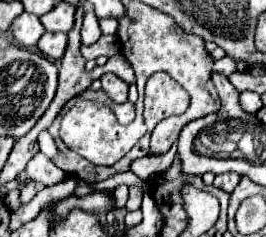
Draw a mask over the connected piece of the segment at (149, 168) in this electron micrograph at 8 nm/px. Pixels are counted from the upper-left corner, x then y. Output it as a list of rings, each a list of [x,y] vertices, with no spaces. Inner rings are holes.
[[[177,142],[173,144],[168,153],[162,156],[145,156],[135,160],[130,170],[140,179],[145,180],[151,174],[161,174],[169,168],[177,154]]]

